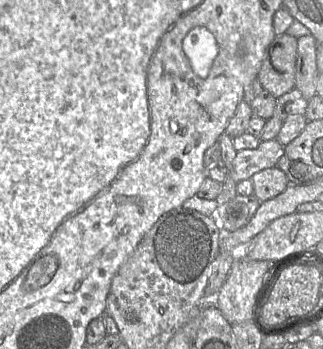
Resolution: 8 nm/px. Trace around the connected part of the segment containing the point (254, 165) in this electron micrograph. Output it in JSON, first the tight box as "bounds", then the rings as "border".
{"bounds":[231,139,284,183],"border":[[[277,139],[261,141],[255,149],[237,151],[231,166],[231,177],[238,183],[251,179],[261,170],[277,166],[284,154],[284,147]]]}

